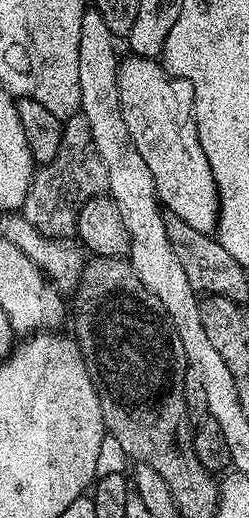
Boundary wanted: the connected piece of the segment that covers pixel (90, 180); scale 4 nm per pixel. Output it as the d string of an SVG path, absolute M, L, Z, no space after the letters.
M80 112L72 113L63 121L61 147L57 147L57 155L48 165L36 168L23 200L21 215L45 235L71 239L76 236L79 208L89 198L106 193L105 163L101 163L101 155L97 155L97 147L93 145L93 135L89 135L89 119L85 119Z

